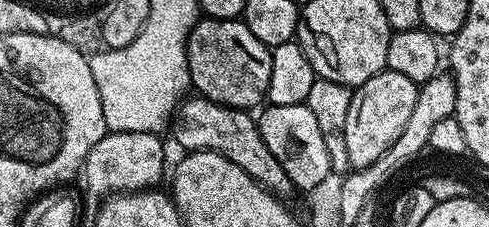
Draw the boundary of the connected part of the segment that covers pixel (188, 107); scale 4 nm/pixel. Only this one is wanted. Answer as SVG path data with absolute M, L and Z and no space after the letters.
M203 96L191 97L185 97L170 115L172 138L181 146L181 151L213 150L238 164L242 172L246 172L269 192L293 189L290 176L286 176L282 164L274 160L274 152L266 148L257 119L249 111L238 110L235 106L224 106L221 102Z

